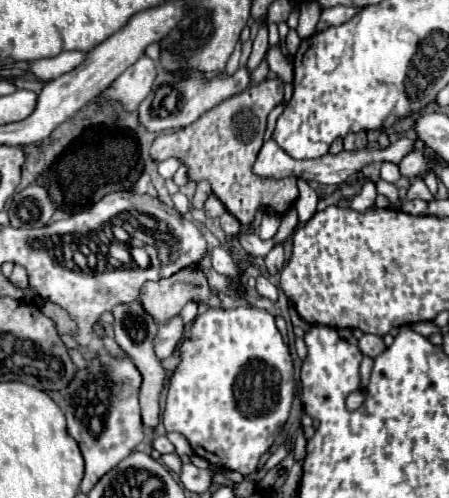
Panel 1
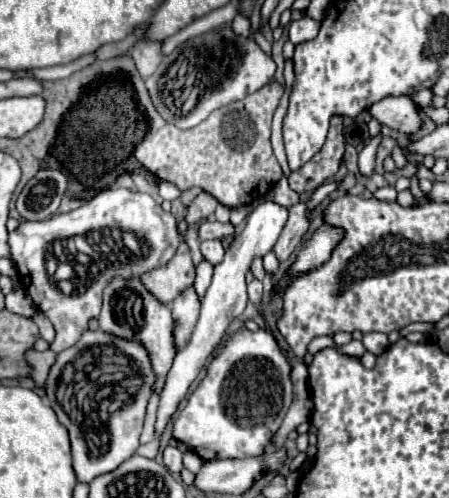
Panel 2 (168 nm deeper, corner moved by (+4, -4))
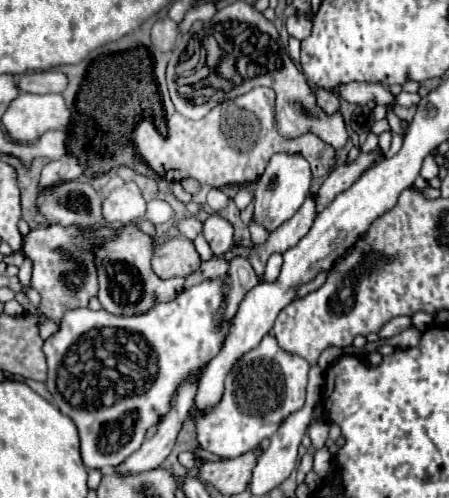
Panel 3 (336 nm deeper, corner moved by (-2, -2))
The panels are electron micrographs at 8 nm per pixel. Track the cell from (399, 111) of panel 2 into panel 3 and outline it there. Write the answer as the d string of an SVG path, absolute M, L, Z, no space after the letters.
M352 82L348 86L342 86L338 90L338 96L354 102L354 104L368 104L368 102L376 102L382 106L394 106L396 104L396 96L384 88L382 84L364 84L364 82Z

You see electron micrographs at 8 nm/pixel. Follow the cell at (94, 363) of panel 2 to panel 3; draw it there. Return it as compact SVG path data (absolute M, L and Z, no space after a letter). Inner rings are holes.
M218 278L218 280L206 280L202 284L196 284L190 290L180 292L172 302L156 304L144 316L112 316L106 310L94 312L90 308L78 308L78 310L72 310L72 312L64 314L64 318L60 320L60 330L52 338L48 338L44 342L44 354L46 354L46 360L48 360L46 388L52 394L56 406L60 408L60 412L66 414L66 416L70 416L74 420L74 424L78 426L78 432L80 432L80 452L82 452L82 462L84 462L86 468L90 468L90 470L108 470L108 468L120 466L132 452L136 452L142 446L146 430L150 426L158 424L158 420L166 414L166 410L170 410L170 396L178 388L178 384L184 382L184 380L188 380L190 374L194 374L196 370L204 368L218 354L218 350L222 348L222 342L224 342L226 334L228 334L228 324L226 322L224 324L216 324L216 312L218 312L220 302L222 302L222 278ZM106 398L118 398L118 400L110 406L110 402L106 402Z

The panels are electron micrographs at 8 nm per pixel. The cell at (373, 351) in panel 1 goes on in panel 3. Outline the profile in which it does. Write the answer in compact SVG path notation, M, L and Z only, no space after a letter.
M398 316L398 318L392 318L388 324L384 324L384 328L378 332L378 336L380 336L380 340L386 340L386 338L392 338L392 336L400 334L406 328L410 328L410 318L408 316Z

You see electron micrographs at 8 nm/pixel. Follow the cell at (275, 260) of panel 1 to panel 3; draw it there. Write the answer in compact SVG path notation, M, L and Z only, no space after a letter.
M374 150L370 154L360 154L358 160L354 164L342 164L342 166L336 166L328 178L324 180L324 184L320 186L320 190L314 194L316 196L316 212L322 212L340 192L348 190L356 180L358 176L380 156L382 152L380 150Z

